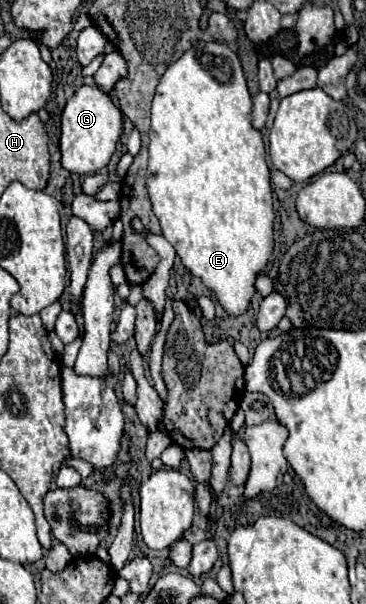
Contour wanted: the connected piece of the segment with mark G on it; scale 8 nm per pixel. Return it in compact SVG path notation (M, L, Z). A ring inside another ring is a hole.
M95 85L79 87L67 99L67 105L61 115L61 137L59 137L61 167L77 175L91 175L93 171L103 169L115 151L121 127L123 127L123 113L115 107L109 95L105 95Z

